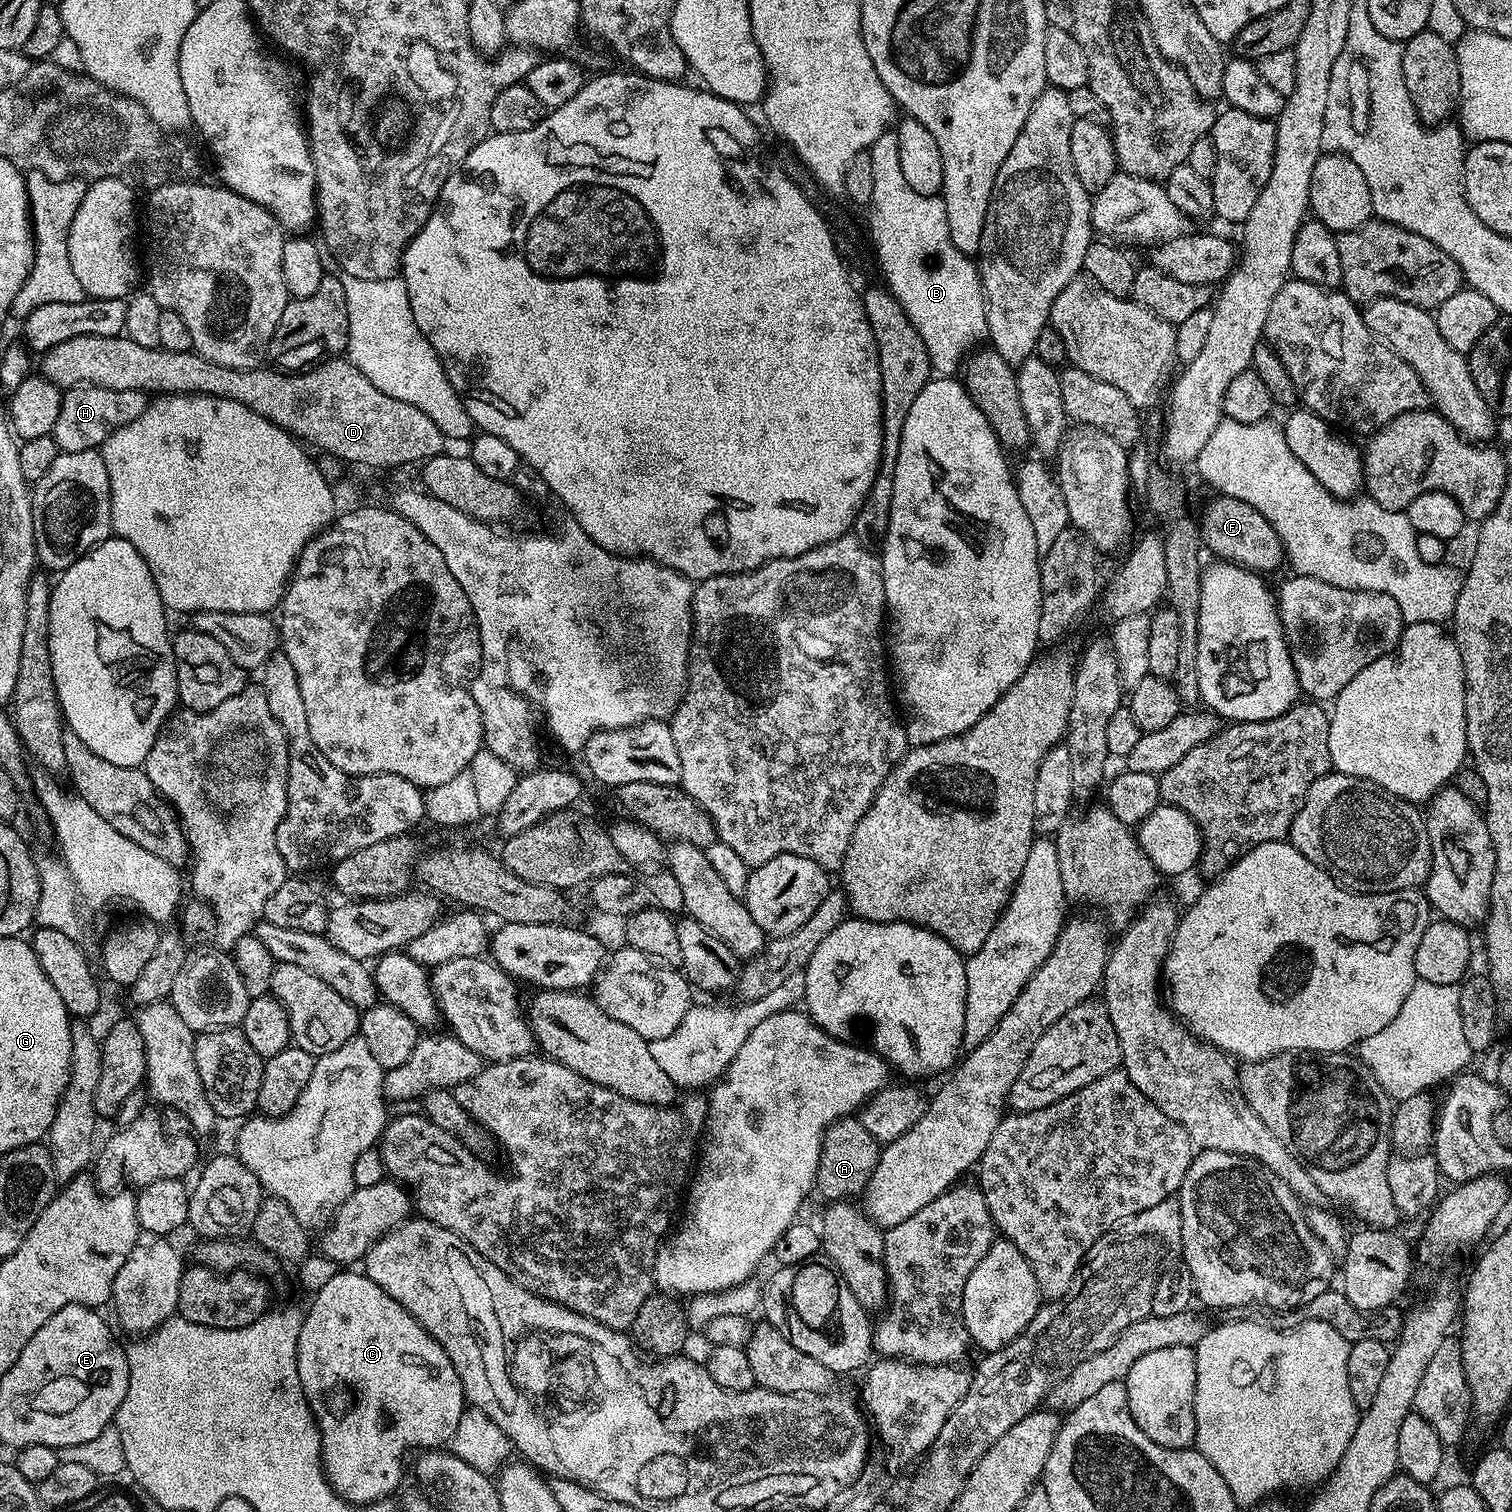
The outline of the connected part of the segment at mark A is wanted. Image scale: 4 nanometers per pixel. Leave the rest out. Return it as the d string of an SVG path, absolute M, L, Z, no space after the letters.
M860 1119L836 1120L824 1135L815 1191L821 1192L828 1202L844 1202L849 1198L859 1197L878 1166L881 1147L880 1141L874 1138L874 1134L870 1134L870 1130L866 1130L866 1126L862 1126Z

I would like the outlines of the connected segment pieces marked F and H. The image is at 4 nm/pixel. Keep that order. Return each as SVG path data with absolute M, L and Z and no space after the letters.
M1216 494L1213 497L1205 506L1204 513L1198 516L1200 539L1203 547L1216 555L1213 557L1261 574L1269 574L1279 564L1285 563L1284 547L1278 534L1274 534L1274 526L1270 526L1254 506L1246 506L1246 502L1238 502L1238 498L1229 496Z
M79 384L76 388L67 389L62 398L62 410L58 410L58 422L54 422L52 436L56 440L56 445L61 452L81 452L91 448L99 449L101 444L110 438L122 426L134 422L148 409L150 400L147 395L138 390L110 390L109 388L99 388L97 384Z

